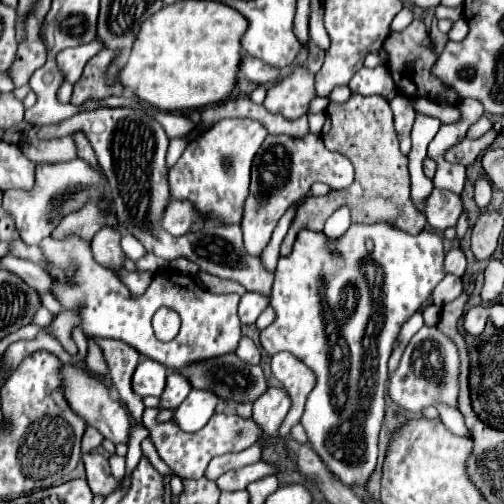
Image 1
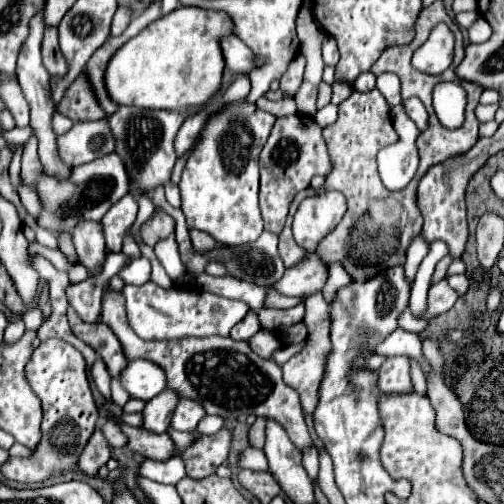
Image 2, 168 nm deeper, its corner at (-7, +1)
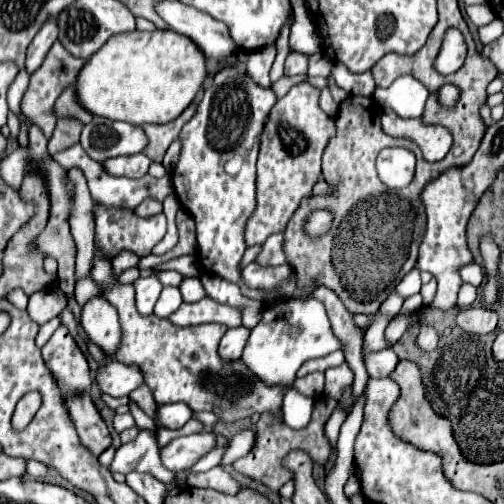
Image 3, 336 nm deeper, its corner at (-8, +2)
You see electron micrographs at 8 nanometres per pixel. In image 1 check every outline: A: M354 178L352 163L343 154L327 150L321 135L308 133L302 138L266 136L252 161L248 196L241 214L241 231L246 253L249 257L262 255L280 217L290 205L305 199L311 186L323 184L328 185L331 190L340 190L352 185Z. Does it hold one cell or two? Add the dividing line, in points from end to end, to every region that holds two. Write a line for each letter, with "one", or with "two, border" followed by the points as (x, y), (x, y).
A: one

